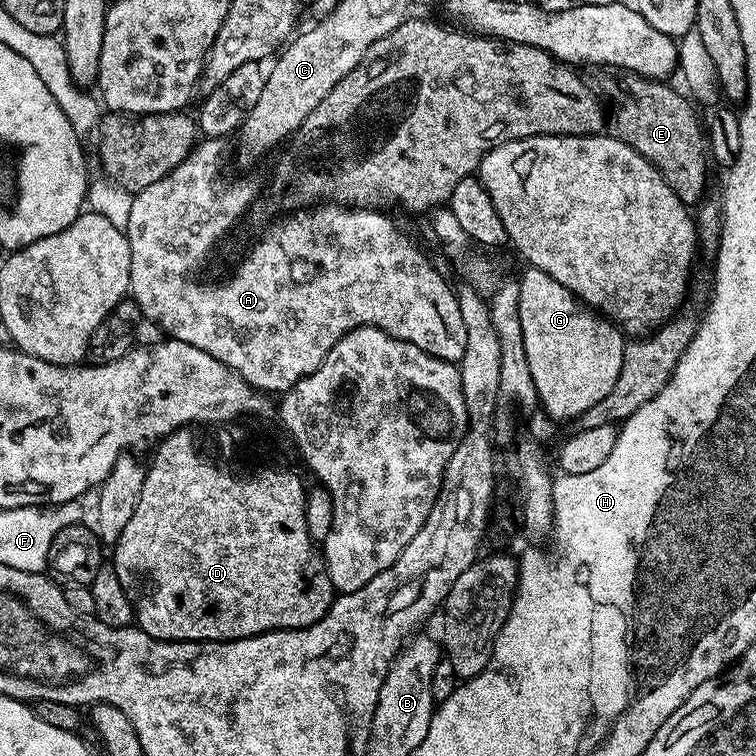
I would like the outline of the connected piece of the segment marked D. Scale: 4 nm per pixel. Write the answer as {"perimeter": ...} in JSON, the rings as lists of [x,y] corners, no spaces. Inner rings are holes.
{"perimeter":[[[184,430],[164,437],[155,448],[156,457],[152,460],[152,469],[150,466],[144,473],[144,485],[134,506],[134,516],[110,552],[111,567],[116,569],[118,582],[122,582],[122,590],[126,590],[130,598],[134,620],[140,629],[156,640],[241,640],[247,636],[260,636],[263,632],[309,628],[321,620],[330,610],[334,589],[321,549],[307,532],[307,522],[301,515],[301,492],[296,480],[290,475],[277,474],[274,470],[265,470],[265,474],[256,474],[250,480],[233,479],[228,472],[213,467],[199,457],[194,450],[194,442],[188,440]]]}

